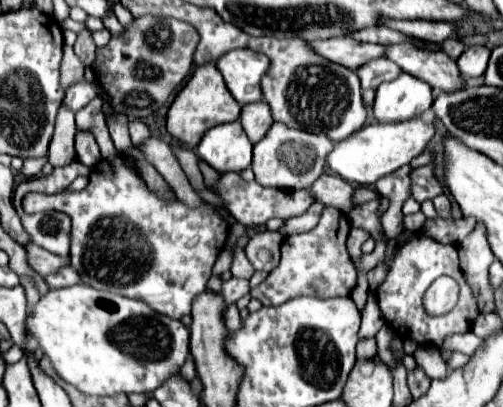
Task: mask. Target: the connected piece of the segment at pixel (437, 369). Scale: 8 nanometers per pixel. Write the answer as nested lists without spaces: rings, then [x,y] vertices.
[[[434,345],[418,347],[418,351],[414,353],[414,359],[430,379],[444,379],[448,375],[448,365]]]

